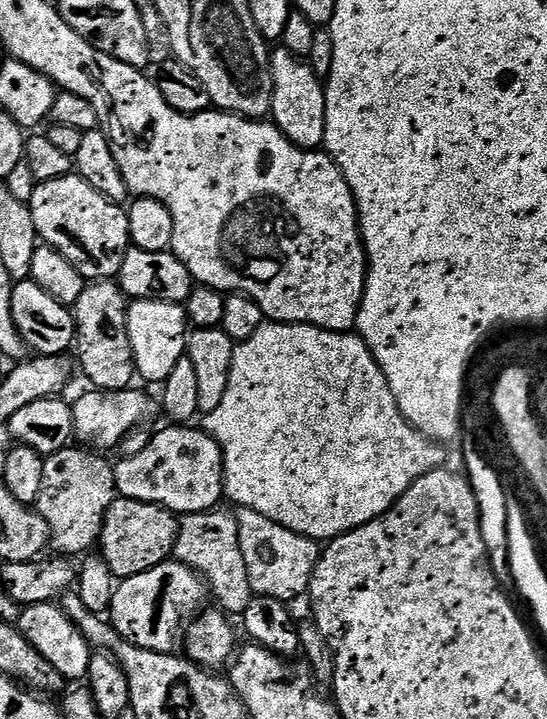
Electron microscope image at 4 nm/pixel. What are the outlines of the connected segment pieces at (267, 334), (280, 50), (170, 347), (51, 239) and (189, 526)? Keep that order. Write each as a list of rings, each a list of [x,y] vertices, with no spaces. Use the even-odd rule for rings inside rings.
[[[265,322],[265,323],[264,323],[264,325],[262,325],[262,326],[261,326],[261,327],[260,327],[260,328],[259,328],[259,329],[258,329],[258,330],[254,330],[254,334],[250,334],[250,338],[246,338],[246,339],[245,339],[245,340],[241,340],[241,341],[239,341],[239,343],[237,343],[237,344],[236,344],[236,349],[235,349],[235,350],[234,350],[234,358],[233,358],[233,359],[232,359],[232,365],[231,365],[231,366],[230,366],[230,382],[226,382],[226,394],[225,394],[225,395],[224,395],[224,396],[223,396],[223,397],[222,397],[222,402],[221,402],[221,403],[220,403],[220,404],[219,404],[219,406],[217,406],[217,408],[216,408],[216,409],[214,409],[214,410],[210,410],[210,411],[209,411],[209,412],[208,412],[208,413],[207,413],[207,414],[206,414],[206,415],[205,415],[205,416],[204,416],[204,417],[203,417],[203,419],[204,419],[204,421],[202,421],[202,427],[203,427],[203,429],[204,429],[204,431],[205,431],[205,432],[208,432],[208,433],[210,433],[210,435],[211,435],[211,436],[213,436],[213,438],[214,438],[214,439],[216,439],[216,441],[217,441],[217,442],[218,442],[218,446],[219,446],[219,447],[220,447],[220,449],[221,449],[221,450],[222,450],[222,458],[223,458],[223,459],[224,459],[224,495],[225,495],[225,497],[227,497],[227,499],[228,499],[228,500],[229,500],[229,501],[230,501],[230,500],[231,500],[231,499],[232,499],[232,500],[233,500],[233,502],[234,502],[234,503],[233,503],[233,505],[236,505],[236,506],[239,506],[239,507],[241,507],[241,508],[249,508],[249,509],[250,509],[250,510],[254,510],[254,511],[255,511],[255,512],[257,512],[257,513],[258,513],[258,514],[262,514],[262,515],[263,515],[263,516],[265,516],[265,517],[266,517],[266,518],[270,518],[270,522],[274,522],[274,523],[275,523],[275,524],[277,524],[277,525],[278,525],[278,526],[286,526],[286,530],[294,530],[294,534],[302,534],[302,535],[303,535],[303,536],[309,536],[309,537],[310,537],[310,539],[311,539],[311,540],[315,540],[315,541],[317,541],[317,542],[327,542],[327,541],[330,541],[330,540],[335,540],[335,539],[336,539],[336,537],[337,537],[337,536],[341,536],[341,535],[342,535],[342,534],[346,534],[346,533],[347,533],[347,532],[349,532],[349,531],[350,531],[350,530],[354,530],[354,529],[355,529],[355,528],[357,528],[357,527],[358,527],[358,526],[366,526],[366,522],[374,522],[374,518],[378,518],[378,517],[379,517],[379,516],[381,516],[381,515],[382,515],[382,514],[386,514],[386,513],[387,513],[387,512],[389,512],[389,510],[390,510],[390,509],[392,509],[392,508],[393,508],[393,507],[394,507],[394,506],[395,506],[395,504],[396,504],[396,503],[397,503],[397,502],[398,502],[398,498],[402,498],[402,494],[406,494],[406,490],[410,490],[410,486],[414,486],[414,482],[418,482],[418,478],[422,478],[422,477],[423,477],[423,476],[425,476],[425,475],[426,475],[426,473],[427,473],[427,472],[434,472],[434,471],[437,471],[437,470],[440,470],[440,469],[443,469],[443,468],[444,468],[444,467],[445,467],[445,465],[447,465],[447,464],[444,464],[444,463],[446,463],[446,462],[447,462],[447,460],[448,460],[448,452],[447,452],[447,450],[446,450],[446,449],[444,449],[444,448],[447,448],[447,447],[445,447],[445,445],[444,445],[444,444],[443,444],[443,443],[440,443],[440,442],[437,442],[437,441],[434,441],[434,440],[429,440],[429,439],[428,439],[428,437],[427,437],[427,436],[424,436],[424,435],[423,435],[423,434],[422,434],[422,433],[420,433],[420,431],[418,431],[418,429],[417,429],[417,428],[415,428],[415,427],[414,427],[414,426],[410,426],[410,422],[406,422],[406,418],[405,418],[405,417],[404,417],[404,415],[403,415],[403,414],[402,414],[402,410],[398,410],[398,402],[394,402],[394,394],[390,394],[390,386],[389,386],[389,385],[388,385],[388,383],[387,383],[387,382],[386,382],[386,374],[382,374],[382,370],[381,370],[381,369],[380,369],[380,367],[379,367],[379,366],[378,366],[378,362],[377,362],[377,361],[376,361],[376,360],[375,360],[375,358],[374,358],[374,357],[372,357],[372,351],[370,351],[370,350],[369,350],[369,349],[368,349],[368,347],[367,347],[367,346],[366,346],[366,342],[365,342],[365,341],[364,341],[364,340],[363,340],[363,338],[361,338],[361,337],[360,337],[360,336],[359,336],[359,334],[353,334],[353,333],[352,333],[352,332],[331,332],[331,331],[330,331],[330,330],[326,330],[326,329],[325,329],[325,328],[316,328],[316,327],[314,327],[314,325],[312,325],[312,324],[278,324],[278,323],[275,323],[275,322]]]
[[[280,46],[271,53],[272,77],[274,78],[274,102],[271,119],[277,128],[286,134],[290,142],[299,148],[316,150],[324,143],[326,134],[326,98],[325,85],[321,77],[314,74],[312,65],[307,59],[295,56],[290,50]]]
[[[132,300],[128,305],[130,346],[134,350],[137,377],[163,385],[178,362],[185,359],[190,335],[188,313],[181,305],[161,300]]]
[[[69,174],[39,181],[28,208],[34,218],[37,237],[69,260],[85,281],[119,277],[122,258],[126,258],[132,244],[128,214],[121,205],[106,198],[106,194],[98,194],[98,190],[80,175]]]
[[[215,508],[210,512],[199,512],[179,519],[179,530],[175,540],[173,557],[199,573],[209,591],[220,602],[219,607],[230,616],[242,616],[254,595],[247,577],[246,562],[243,561],[241,543],[238,542],[238,526],[233,511]]]

